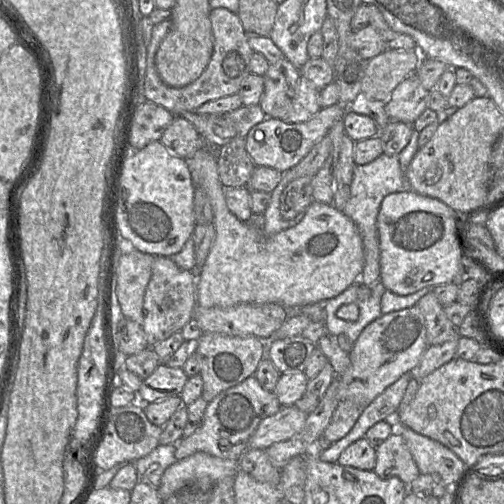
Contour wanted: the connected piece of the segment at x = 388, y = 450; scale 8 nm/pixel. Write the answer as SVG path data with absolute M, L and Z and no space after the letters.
M396 431L376 447L373 471L381 479L398 477L406 485L410 485L420 475L402 435Z

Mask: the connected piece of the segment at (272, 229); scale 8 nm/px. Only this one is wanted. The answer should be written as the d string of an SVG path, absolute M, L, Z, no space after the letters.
M288 171L282 172L283 176L277 187L270 193L271 198L266 208L264 217L264 232L267 236L274 236L288 228L296 226L305 216L306 210L300 212L294 219L285 220L280 214L280 199L282 192L292 182L288 179Z

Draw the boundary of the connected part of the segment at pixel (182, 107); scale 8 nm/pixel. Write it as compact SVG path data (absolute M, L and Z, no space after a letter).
M214 8L210 11L213 35L213 53L206 69L194 82L183 87L166 85L158 75L155 63L158 48L171 27L171 20L166 19L153 26L152 37L146 52L146 71L144 79L144 98L169 110L174 116L195 111L205 102L237 94L243 80L250 74L250 62L253 54L248 43L248 34L236 13L226 8Z

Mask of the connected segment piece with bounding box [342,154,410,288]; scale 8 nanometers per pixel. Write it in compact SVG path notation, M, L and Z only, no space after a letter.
M382 154L365 165L355 165L353 180L350 186L350 197L343 212L356 225L362 239L364 266L360 281L369 288L380 282L380 251L379 235L377 230L377 216L380 205L385 196L410 190L407 178L400 168L398 155Z

